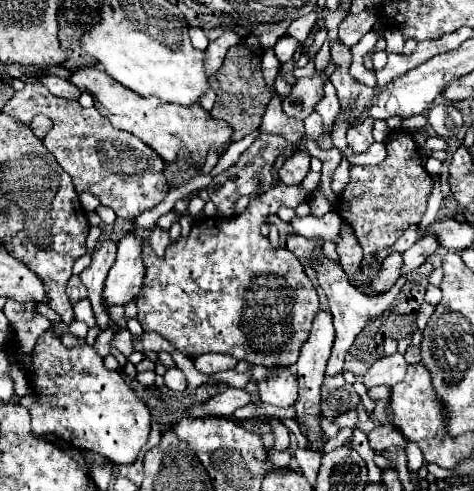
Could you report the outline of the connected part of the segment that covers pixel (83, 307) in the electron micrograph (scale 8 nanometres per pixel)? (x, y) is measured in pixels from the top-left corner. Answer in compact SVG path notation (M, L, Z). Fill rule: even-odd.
M87 299L77 303L77 321L85 321L89 327L95 327L95 315L93 315L91 303Z

